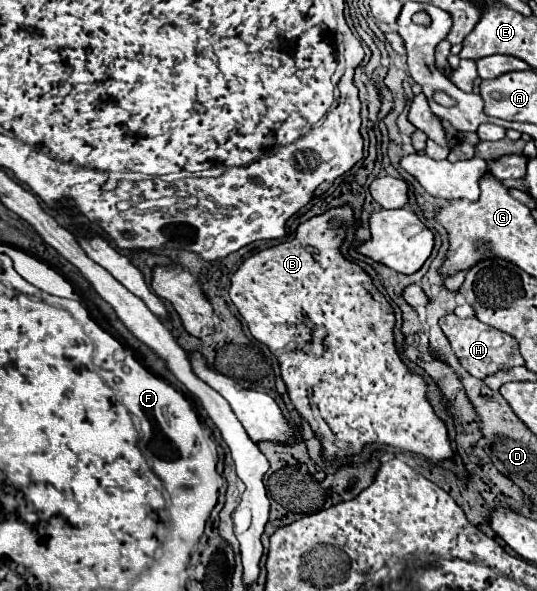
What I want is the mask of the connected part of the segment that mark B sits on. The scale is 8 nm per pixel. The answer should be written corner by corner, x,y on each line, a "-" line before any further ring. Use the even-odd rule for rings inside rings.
350,206
332,208
308,222
302,222
292,242
260,250
242,262
232,276
230,298
246,320
252,336
258,342
264,342
278,358
282,378
296,412
310,422
316,436
322,440
324,460
358,454
368,442
390,444
400,450
420,454
432,462
452,458
448,432
426,400
424,380
418,374
412,374
396,352
392,334
396,318
392,306
372,286
370,276
360,266
348,262
338,250
346,228
354,224
-
304,320
310,322
308,328
324,326
330,332
326,338
326,352
318,358
310,350
312,334
308,330
300,330
304,328

